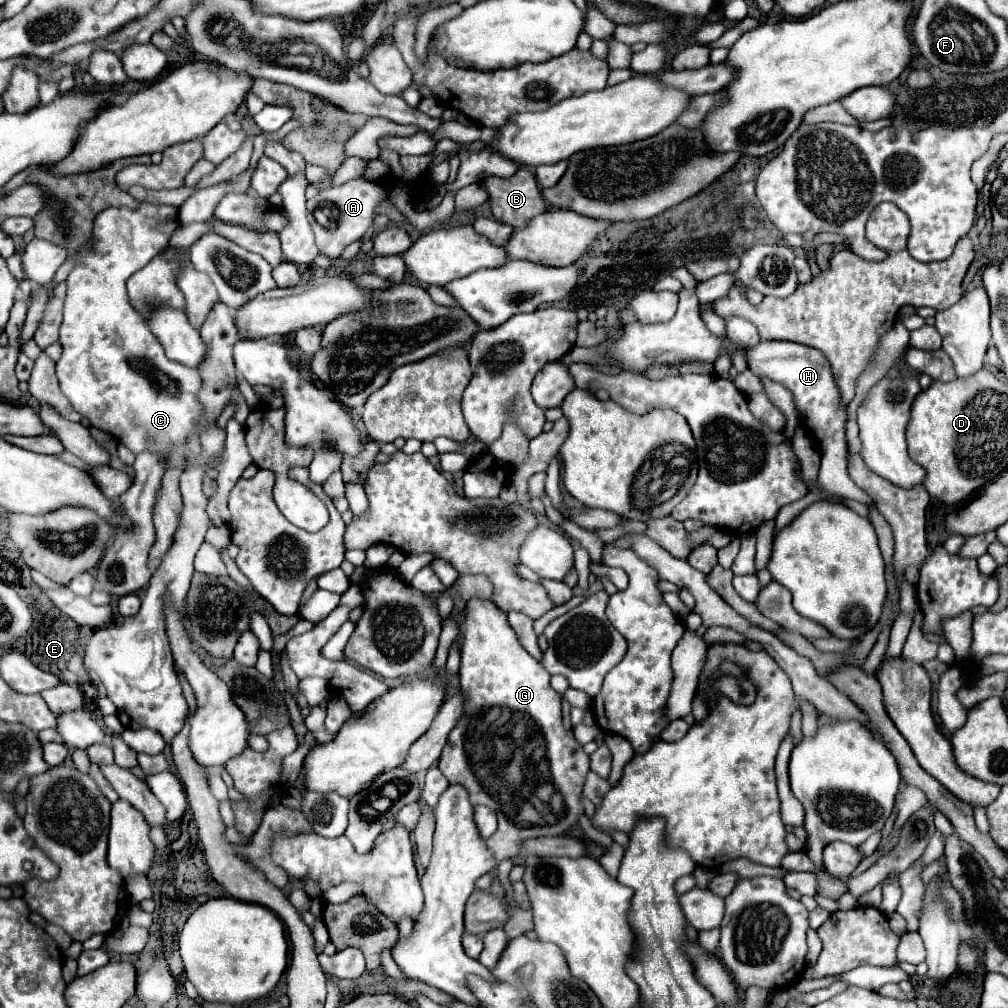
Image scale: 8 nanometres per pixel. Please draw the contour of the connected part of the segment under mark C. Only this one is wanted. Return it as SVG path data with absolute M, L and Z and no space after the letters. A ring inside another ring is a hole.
M142 202L136 210L130 208L108 208L100 212L94 220L94 248L86 256L82 256L76 264L76 268L70 272L66 284L68 294L64 302L64 322L60 328L60 344L64 346L64 354L56 364L56 376L60 380L62 392L72 402L74 410L90 420L90 426L112 434L122 446L126 446L134 454L152 452L158 456L166 468L190 468L190 466L204 466L204 468L216 468L218 458L224 452L224 440L226 430L218 428L214 422L202 422L204 406L198 398L198 392L202 388L202 378L198 370L186 368L182 364L176 364L164 356L164 348L158 342L158 338L150 332L146 320L138 316L128 300L126 294L126 280L140 268L144 268L158 252L162 252L168 246L168 240L172 232L178 228L178 208L176 206L154 206L148 202ZM136 368L148 368L162 372L166 382L154 380L154 376L136 374L142 370ZM192 434L198 434L202 452L194 458L186 458L186 442Z

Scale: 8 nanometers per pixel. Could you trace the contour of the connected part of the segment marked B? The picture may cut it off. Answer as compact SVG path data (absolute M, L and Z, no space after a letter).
M518 168L510 178L490 176L484 180L490 194L494 218L514 228L526 226L526 222L546 210L540 196L536 176L528 168Z

